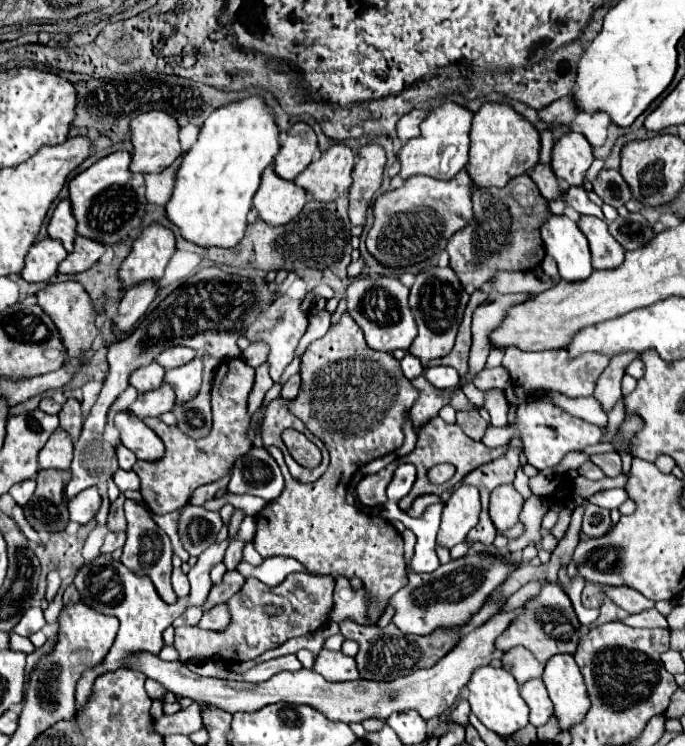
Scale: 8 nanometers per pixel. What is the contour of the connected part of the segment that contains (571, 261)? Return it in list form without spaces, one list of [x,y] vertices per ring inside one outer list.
[[[550,215],[540,225],[540,235],[546,255],[558,263],[562,279],[580,281],[592,273],[588,241],[572,219],[566,215]]]

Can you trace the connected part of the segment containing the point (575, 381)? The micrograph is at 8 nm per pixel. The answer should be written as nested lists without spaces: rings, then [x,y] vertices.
[[[506,349],[502,365],[510,371],[512,383],[522,385],[528,389],[528,393],[534,391],[560,391],[566,397],[588,397],[594,391],[596,379],[610,363],[610,357],[604,357],[602,353],[584,353],[580,357],[568,357],[568,349],[550,349],[550,351],[522,351],[522,349]]]

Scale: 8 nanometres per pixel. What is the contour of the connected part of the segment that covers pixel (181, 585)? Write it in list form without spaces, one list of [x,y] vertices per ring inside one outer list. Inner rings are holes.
[[[182,569],[172,571],[172,587],[178,597],[186,597],[190,593],[190,581]]]

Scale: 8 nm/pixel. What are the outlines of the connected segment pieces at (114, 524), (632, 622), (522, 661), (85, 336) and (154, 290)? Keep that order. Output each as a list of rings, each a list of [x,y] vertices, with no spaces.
[[[122,493],[116,501],[112,501],[112,507],[110,507],[110,513],[108,513],[108,529],[110,531],[124,531],[126,529],[124,501],[126,501],[126,497]]]
[[[646,609],[644,613],[628,615],[622,622],[630,627],[668,627],[664,615],[660,615],[656,609]]]
[[[514,647],[514,649],[506,651],[502,657],[502,667],[506,671],[510,671],[520,685],[526,683],[528,679],[540,677],[542,669],[544,669],[544,665],[524,647]]]
[[[64,281],[64,283],[48,283],[44,289],[36,293],[36,303],[52,317],[56,329],[62,335],[62,341],[66,345],[66,351],[70,357],[78,357],[80,353],[88,353],[92,349],[92,341],[98,335],[98,329],[94,325],[94,309],[92,299],[84,291],[84,287],[76,281]]]
[[[144,281],[144,285],[134,285],[126,291],[124,299],[118,305],[118,317],[114,323],[120,331],[130,331],[132,325],[146,313],[150,303],[156,299],[160,285],[152,285],[152,281]]]

